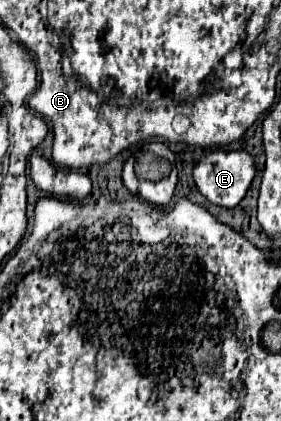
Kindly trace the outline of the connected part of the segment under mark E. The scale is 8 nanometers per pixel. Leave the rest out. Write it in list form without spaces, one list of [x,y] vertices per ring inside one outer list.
[[[214,150],[208,156],[202,156],[200,160],[196,160],[194,170],[192,170],[192,178],[194,178],[194,184],[200,190],[200,194],[208,202],[222,206],[222,208],[238,206],[238,202],[246,196],[246,190],[248,190],[254,174],[256,174],[256,162],[246,150],[232,150],[232,152]]]

